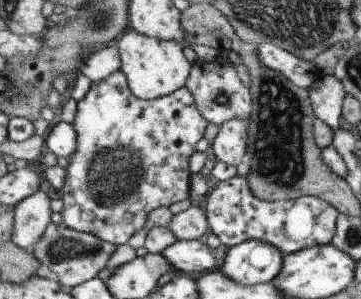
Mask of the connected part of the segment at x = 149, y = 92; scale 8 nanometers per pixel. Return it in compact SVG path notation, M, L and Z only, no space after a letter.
M131 29L126 36L121 37L116 44L120 48L122 58L121 70L128 78L129 86L138 98L154 100L186 87L189 82L193 65L186 60L183 48L187 44L174 40L160 40L154 36L146 36Z

